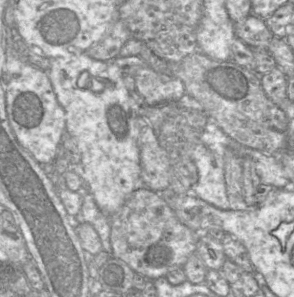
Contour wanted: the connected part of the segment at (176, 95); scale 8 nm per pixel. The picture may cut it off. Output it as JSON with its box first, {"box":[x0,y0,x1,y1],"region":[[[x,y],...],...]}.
{"box":[135,68,185,107],"region":[[[152,68],[139,69],[135,76],[137,91],[151,107],[179,100],[185,95],[183,82]]]}

